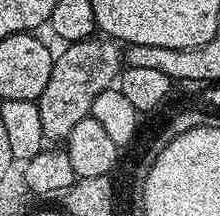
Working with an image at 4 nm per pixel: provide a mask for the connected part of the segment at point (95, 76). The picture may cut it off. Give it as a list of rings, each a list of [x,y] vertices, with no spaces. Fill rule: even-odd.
[[[108,38],[73,41],[65,48],[55,55],[51,77],[36,101],[40,110],[40,122],[43,123],[47,139],[52,142],[65,141],[73,127],[90,115],[96,95],[117,81],[124,66],[124,56],[121,49],[120,52],[118,50],[119,45]]]

